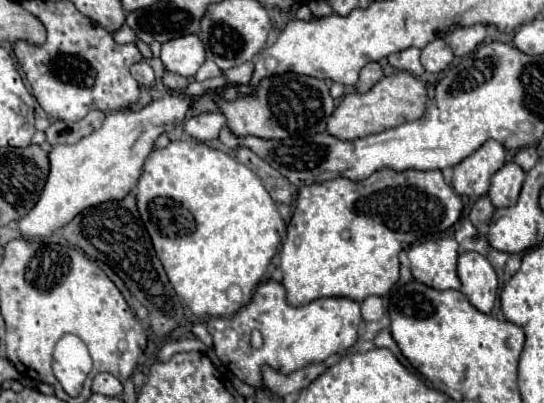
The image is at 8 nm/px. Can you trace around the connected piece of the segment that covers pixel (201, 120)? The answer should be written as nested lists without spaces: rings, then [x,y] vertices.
[[[199,114],[189,118],[183,124],[183,128],[185,128],[185,134],[191,136],[193,140],[209,142],[219,138],[219,132],[223,130],[225,124],[227,124],[227,118],[223,114]]]

